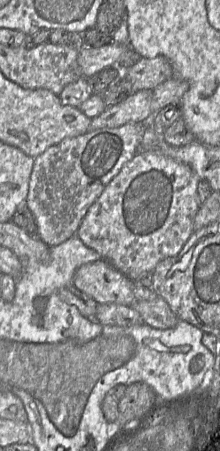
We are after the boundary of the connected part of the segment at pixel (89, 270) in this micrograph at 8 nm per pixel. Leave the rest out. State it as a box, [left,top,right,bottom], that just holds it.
[73,258,136,307]

